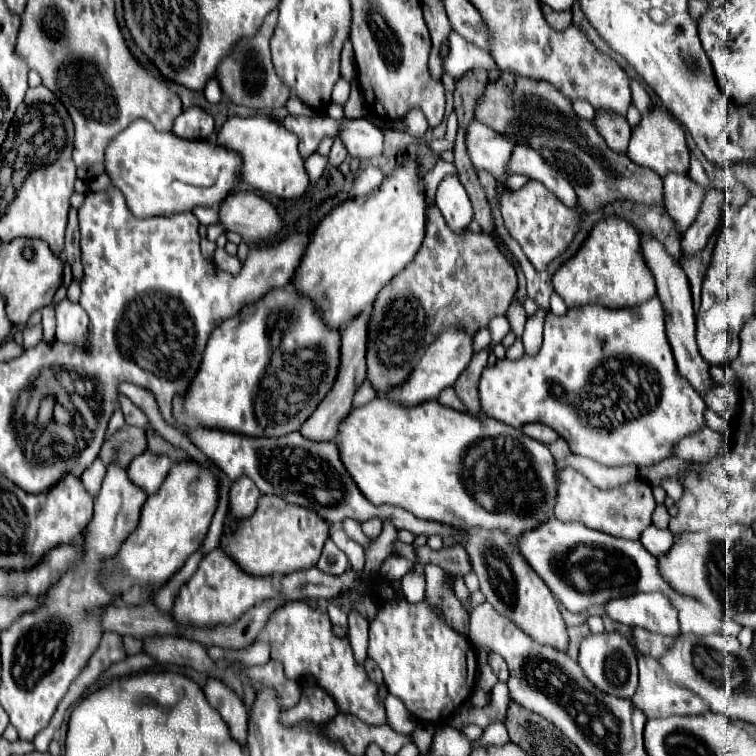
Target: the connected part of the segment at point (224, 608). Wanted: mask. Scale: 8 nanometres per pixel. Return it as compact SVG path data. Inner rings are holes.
M216 548L208 556L202 558L194 576L182 586L172 614L176 620L186 626L212 626L212 624L226 624L234 622L244 614L244 610L256 606L274 596L274 586L270 576L254 576L244 572L226 550Z

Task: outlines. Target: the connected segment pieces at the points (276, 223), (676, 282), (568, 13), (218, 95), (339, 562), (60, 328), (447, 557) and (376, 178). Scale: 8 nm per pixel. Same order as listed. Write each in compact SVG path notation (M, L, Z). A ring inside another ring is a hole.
M254 192L230 194L226 202L218 206L218 214L226 230L238 232L248 242L268 240L282 228L276 208Z
M642 232L640 234L640 246L642 246L642 254L644 260L656 280L656 294L664 306L664 314L666 314L666 338L670 342L676 366L680 370L680 374L694 386L694 390L702 392L706 390L706 386L714 386L712 378L708 376L708 368L710 364L706 364L698 352L696 346L696 313L692 303L692 292L690 292L690 282L684 274L684 270L680 268L678 260L672 258L668 254L668 250L664 248L662 242L654 240L650 234Z
M542 4L542 12L544 12L544 18L546 18L546 22L554 28L554 30L566 30L568 26L570 26L570 22L572 22L572 10L564 10L564 12L554 12L552 8L546 8L544 4Z
M212 78L212 80L206 84L204 96L206 96L206 100L208 100L210 104L218 104L218 102L222 100L222 90L220 90L220 84L218 84L216 78Z
M328 540L324 550L322 550L322 556L320 556L320 562L318 562L318 568L326 574L334 574L334 576L340 576L342 572L346 572L348 568L348 558L344 552L340 552L340 548Z
M66 298L56 308L56 338L66 344L88 348L88 314Z
M422 546L422 548L414 548L418 562L422 564L436 564L442 570L446 570L448 574L458 574L464 576L468 572L472 572L470 562L468 562L468 554L462 546L444 546L440 550L432 550L430 546Z
M370 166L370 168L364 168L360 170L356 182L354 182L354 196L360 196L360 194L370 194L374 188L380 186L380 182L384 180L384 174L380 168L376 166Z

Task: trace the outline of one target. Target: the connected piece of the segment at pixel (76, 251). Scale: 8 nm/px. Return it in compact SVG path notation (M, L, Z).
M72 208L70 210L70 220L68 220L68 228L66 228L66 260L70 262L72 268L72 276L74 280L80 284L82 282L82 258L80 258L80 230L78 230L78 214Z

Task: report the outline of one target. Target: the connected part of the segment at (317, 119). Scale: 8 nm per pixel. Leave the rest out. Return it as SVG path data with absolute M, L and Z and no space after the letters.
M286 116L284 126L288 132L298 136L302 158L314 154L324 136L336 136L340 132L338 120L332 120L330 116Z

